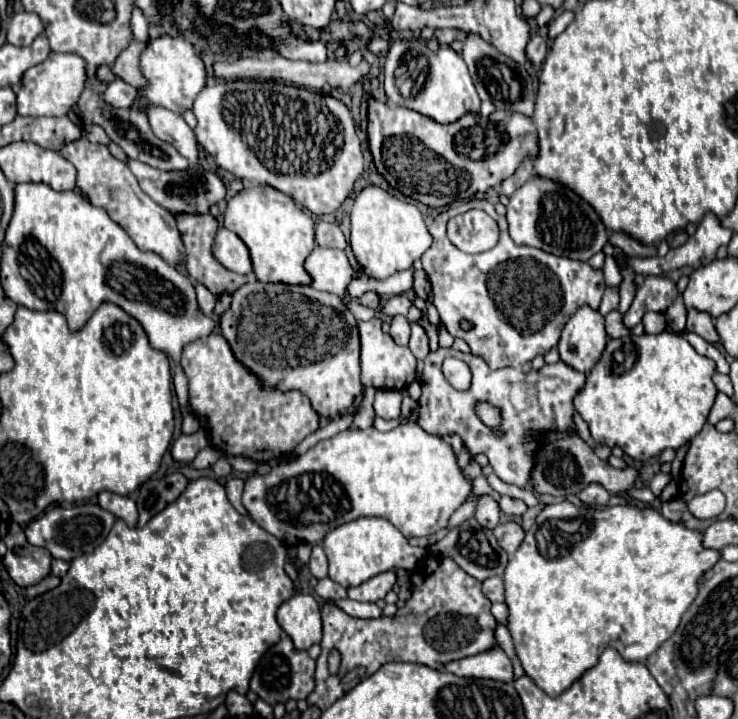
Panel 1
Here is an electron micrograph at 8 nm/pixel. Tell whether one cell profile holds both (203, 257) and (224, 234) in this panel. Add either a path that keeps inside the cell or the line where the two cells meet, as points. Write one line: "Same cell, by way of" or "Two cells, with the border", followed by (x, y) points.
Two cells, with the border (220, 229), (218, 229), (214, 239), (212, 247), (213, 256), (226, 269), (251, 278)

